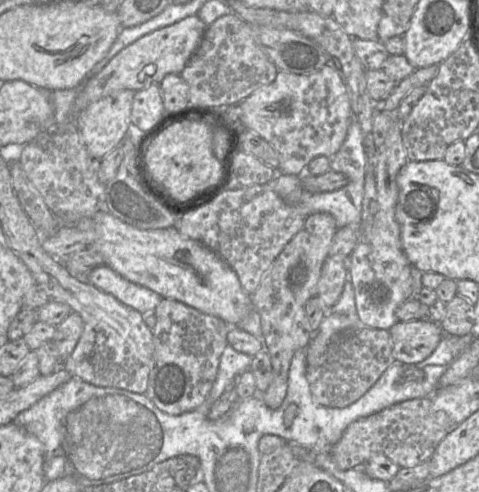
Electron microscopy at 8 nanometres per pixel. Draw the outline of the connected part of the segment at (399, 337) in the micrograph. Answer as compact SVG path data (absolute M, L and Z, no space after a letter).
M431 319L398 321L389 330L395 361L416 365L428 358L445 335L440 324Z

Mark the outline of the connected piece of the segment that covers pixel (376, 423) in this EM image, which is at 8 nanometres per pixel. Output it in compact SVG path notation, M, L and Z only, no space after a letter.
M430 397L411 399L387 407L377 413L352 422L340 440L331 447L328 455L337 469L346 471L365 464L375 454L383 454L400 468L412 468L430 460L438 444L456 425L442 410L436 410Z

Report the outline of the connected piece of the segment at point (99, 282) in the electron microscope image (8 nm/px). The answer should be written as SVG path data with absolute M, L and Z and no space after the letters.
M103 265L94 270L92 270L86 277L76 277L84 278L88 283L100 289L101 291L108 293L115 297L118 301L124 305L133 308L140 314L145 314L152 312L158 306L162 297L155 293L154 291L143 287L141 285L135 284L123 278L121 275L116 273L110 267Z

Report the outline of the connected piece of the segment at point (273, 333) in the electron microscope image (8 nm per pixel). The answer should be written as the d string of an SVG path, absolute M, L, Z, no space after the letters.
M330 214L308 216L302 229L285 246L251 296L253 308L260 316L264 348L272 363L273 379L262 394L270 409L281 406L287 393L292 357L296 351L306 349L313 336L304 308L306 302L317 295L322 266L337 230L335 219Z

